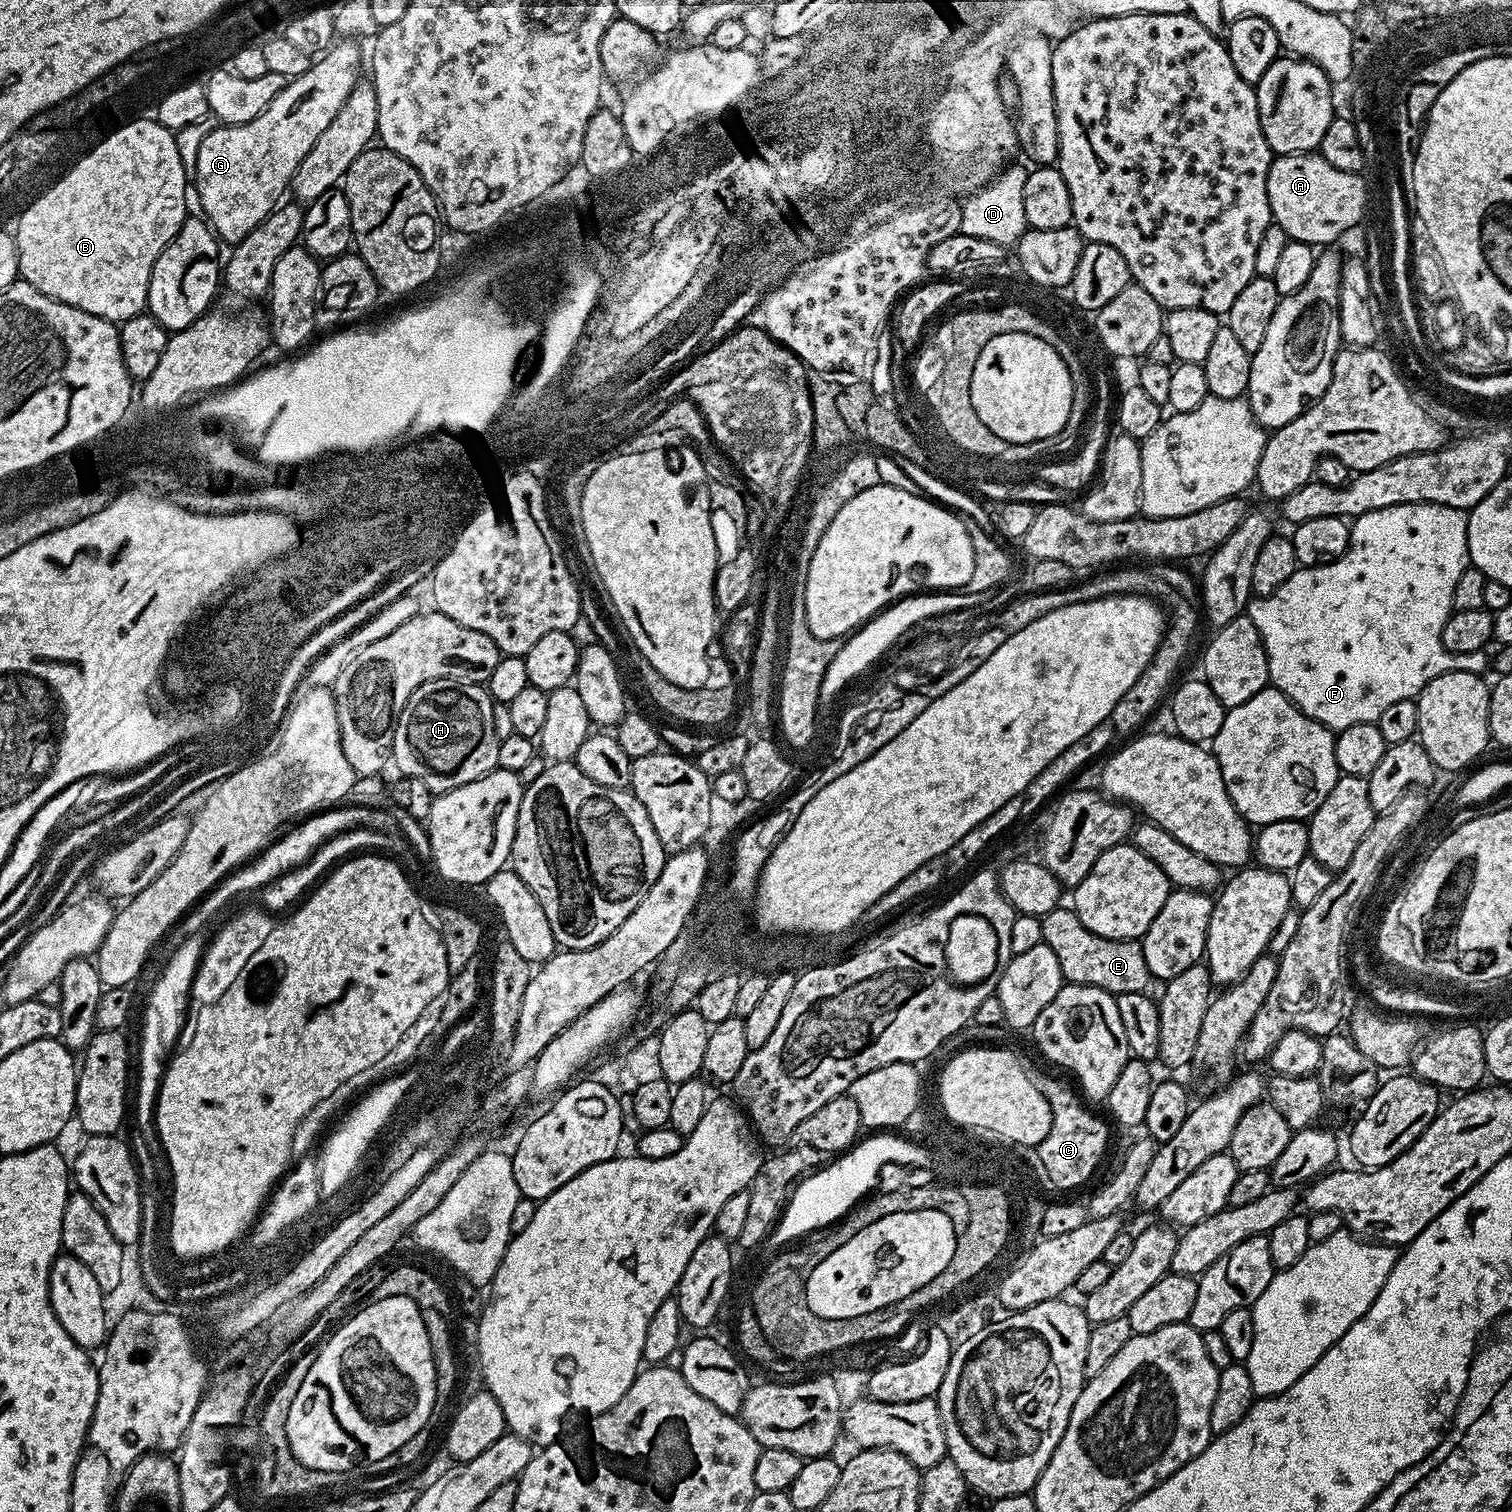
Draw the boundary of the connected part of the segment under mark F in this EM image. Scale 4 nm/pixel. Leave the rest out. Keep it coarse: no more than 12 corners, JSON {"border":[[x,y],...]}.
{"border":[[1468,512],[1355,517],[1246,609],[1271,687],[1329,730],[1485,651],[1440,635]]}

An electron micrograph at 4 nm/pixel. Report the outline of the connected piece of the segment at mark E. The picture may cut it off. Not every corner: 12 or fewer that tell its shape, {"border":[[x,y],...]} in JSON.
{"border":[[1075,911],[1041,916],[1067,983],[1149,991],[1139,939],[1102,938]]}

